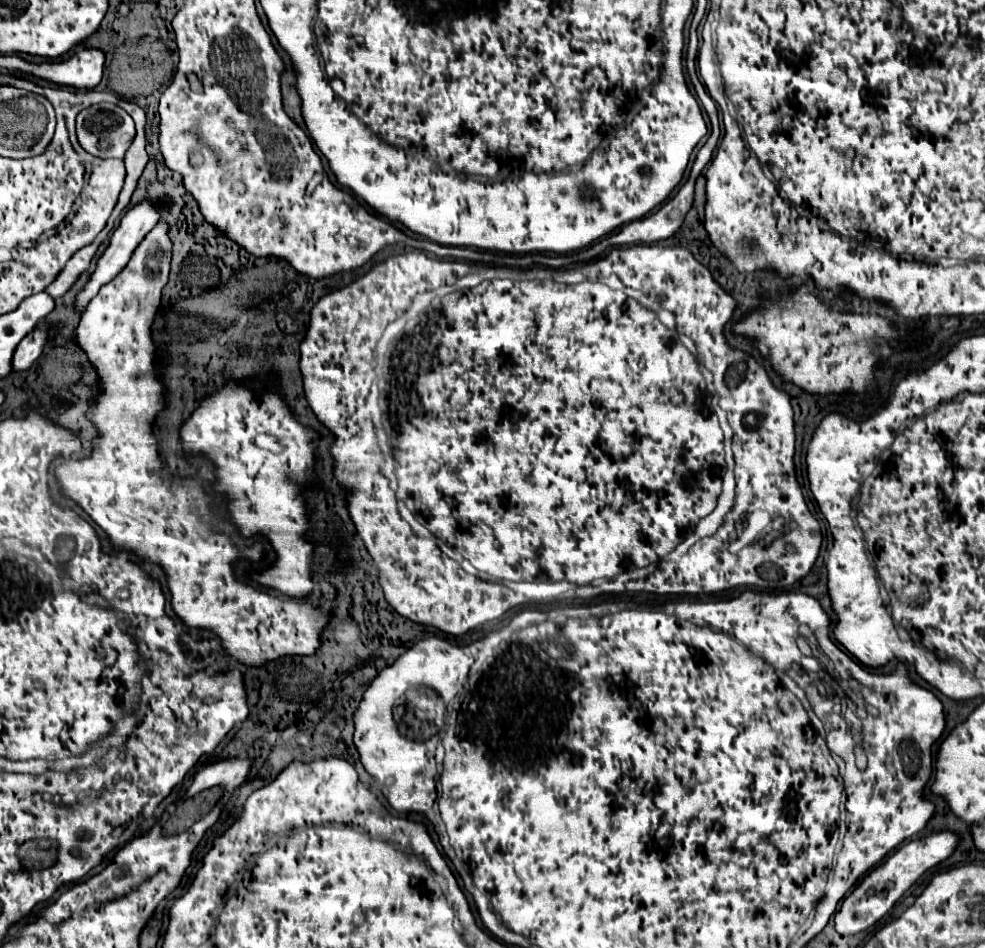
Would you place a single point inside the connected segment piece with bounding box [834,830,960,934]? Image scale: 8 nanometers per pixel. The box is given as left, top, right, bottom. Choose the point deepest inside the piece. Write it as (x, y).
(883, 887)

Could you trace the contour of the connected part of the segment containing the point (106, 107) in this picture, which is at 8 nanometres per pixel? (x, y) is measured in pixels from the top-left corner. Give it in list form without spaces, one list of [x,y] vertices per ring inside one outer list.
[[[110,102],[90,106],[76,118],[78,142],[96,158],[124,158],[132,134],[136,134],[132,118]]]

